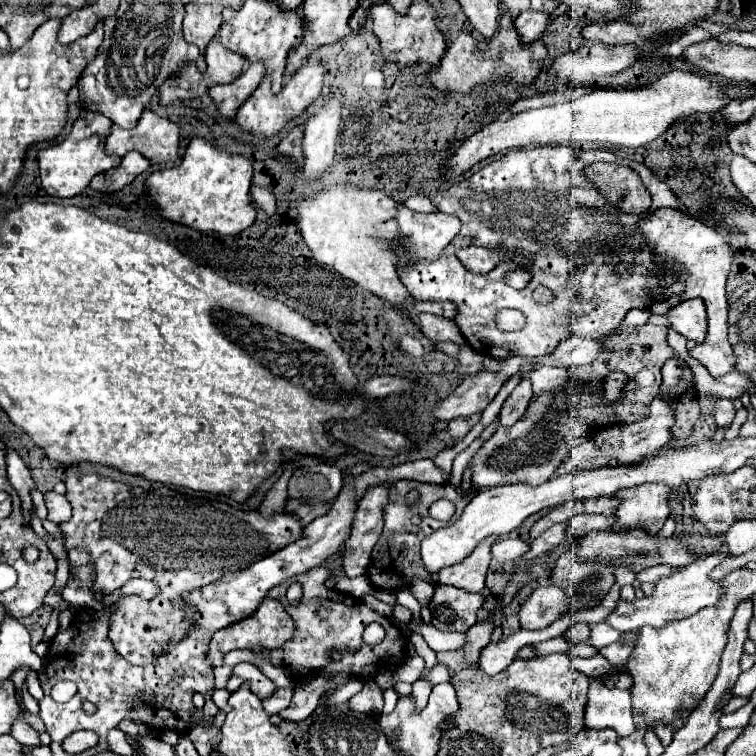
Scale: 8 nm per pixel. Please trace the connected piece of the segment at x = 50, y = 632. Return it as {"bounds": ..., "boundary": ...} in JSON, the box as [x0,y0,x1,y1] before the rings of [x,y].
{"bounds":[43,608,61,642],"boundary":[[[56,608],[53,609],[50,621],[47,625],[47,627],[45,628],[45,637],[48,638],[43,638],[43,642],[50,642],[54,636],[57,633],[57,616],[61,613],[61,609],[60,608]]]}

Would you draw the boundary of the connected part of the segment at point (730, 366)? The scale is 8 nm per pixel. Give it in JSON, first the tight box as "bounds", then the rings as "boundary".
{"bounds":[637,208,737,380],"boundary":[[[659,208],[649,216],[643,216],[637,226],[641,234],[655,244],[655,260],[669,262],[671,270],[681,270],[685,280],[685,296],[703,298],[707,304],[709,316],[709,330],[703,344],[695,346],[689,354],[699,360],[715,380],[721,380],[725,374],[737,370],[735,354],[727,340],[727,296],[725,284],[733,262],[733,250],[727,244],[725,234],[719,234],[713,226],[703,224],[701,220],[693,218],[687,212],[679,212],[673,208]]]}

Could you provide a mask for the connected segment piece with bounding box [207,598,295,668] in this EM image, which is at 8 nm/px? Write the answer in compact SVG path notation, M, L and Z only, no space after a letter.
M265 598L263 604L259 606L259 610L251 618L245 618L245 620L233 624L233 628L225 628L225 630L219 630L219 632L213 634L209 650L207 650L207 662L209 662L211 668L217 668L217 666L223 664L223 656L231 650L251 650L251 648L257 648L257 646L269 648L269 650L279 648L293 638L293 632L295 632L293 618L285 612L281 602Z

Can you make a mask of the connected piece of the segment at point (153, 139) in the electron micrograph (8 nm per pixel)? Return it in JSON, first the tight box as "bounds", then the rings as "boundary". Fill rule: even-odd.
{"bounds":[105,110,179,164],"boundary":[[[145,110],[135,128],[113,128],[107,138],[105,150],[115,156],[125,156],[127,152],[135,150],[151,164],[175,162],[179,150],[179,126],[157,116],[151,110]]]}

